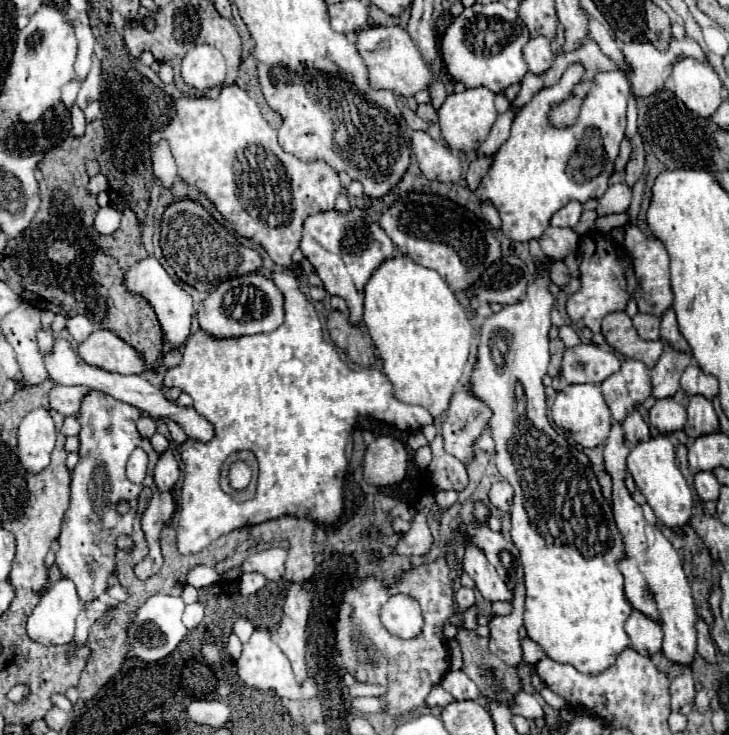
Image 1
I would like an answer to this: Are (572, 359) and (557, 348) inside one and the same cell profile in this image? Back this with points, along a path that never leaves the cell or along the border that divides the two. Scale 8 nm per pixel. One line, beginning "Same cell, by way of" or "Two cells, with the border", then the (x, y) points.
Two cells, with the border (559, 377), (562, 368), (563, 354), (565, 353), (566, 347)

